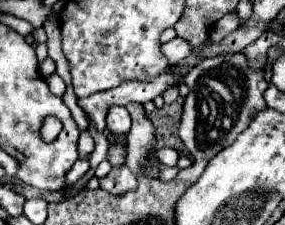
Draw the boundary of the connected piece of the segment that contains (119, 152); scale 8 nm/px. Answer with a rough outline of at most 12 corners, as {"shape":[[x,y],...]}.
{"shape":[[109,128],[105,138],[109,140],[107,162],[111,168],[125,164],[125,146],[117,140]]}

